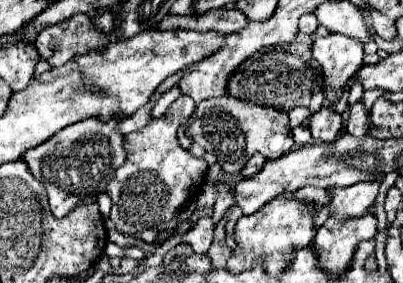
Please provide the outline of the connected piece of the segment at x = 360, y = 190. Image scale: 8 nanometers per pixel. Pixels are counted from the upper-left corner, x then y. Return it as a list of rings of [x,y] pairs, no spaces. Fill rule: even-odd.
[[[380,181],[362,185],[350,185],[350,189],[330,189],[330,215],[344,221],[350,217],[362,217],[374,203],[380,189]]]

